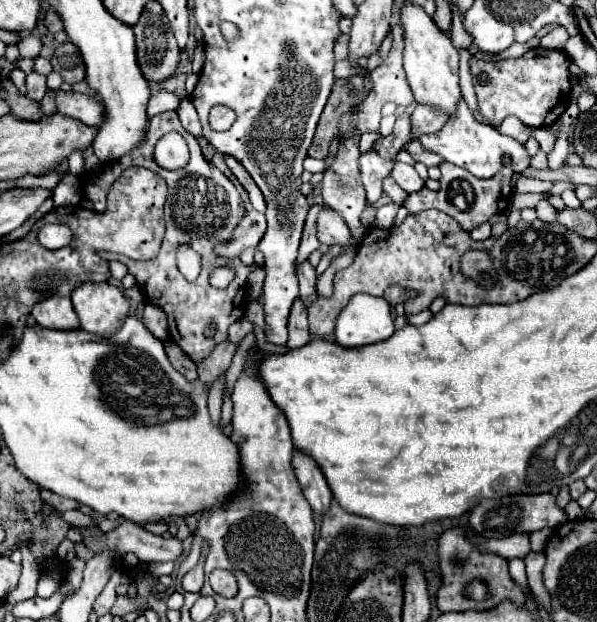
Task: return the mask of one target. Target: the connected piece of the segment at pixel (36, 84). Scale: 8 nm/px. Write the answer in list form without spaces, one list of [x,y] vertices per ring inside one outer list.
[[[32,72],[32,74],[28,74],[28,78],[26,78],[26,98],[30,98],[30,100],[34,100],[34,102],[40,102],[42,98],[44,98],[44,94],[46,94],[46,76],[40,76],[40,74],[36,74],[36,72]]]

